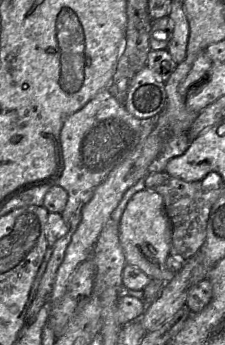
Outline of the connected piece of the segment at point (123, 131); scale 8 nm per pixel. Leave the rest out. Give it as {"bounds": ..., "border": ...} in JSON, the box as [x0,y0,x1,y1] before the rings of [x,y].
{"bounds":[36,89,143,304],"border":[[[109,89],[101,91],[64,121],[60,132],[63,168],[54,185],[67,192],[67,203],[61,213],[67,233],[54,244],[37,288],[36,296],[44,299],[46,304],[53,289],[57,270],[81,221],[83,207],[93,196],[96,187],[136,147],[142,137],[142,124],[143,121],[130,114],[124,103],[120,102]]]}

